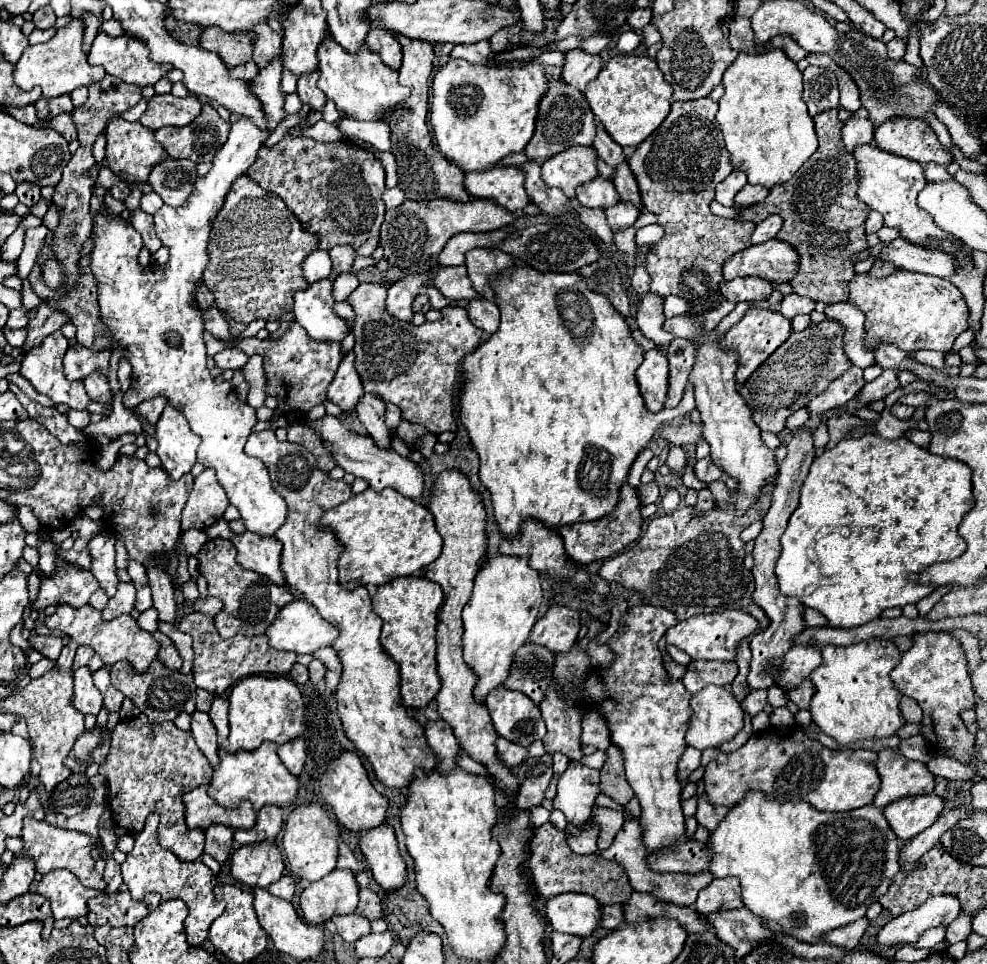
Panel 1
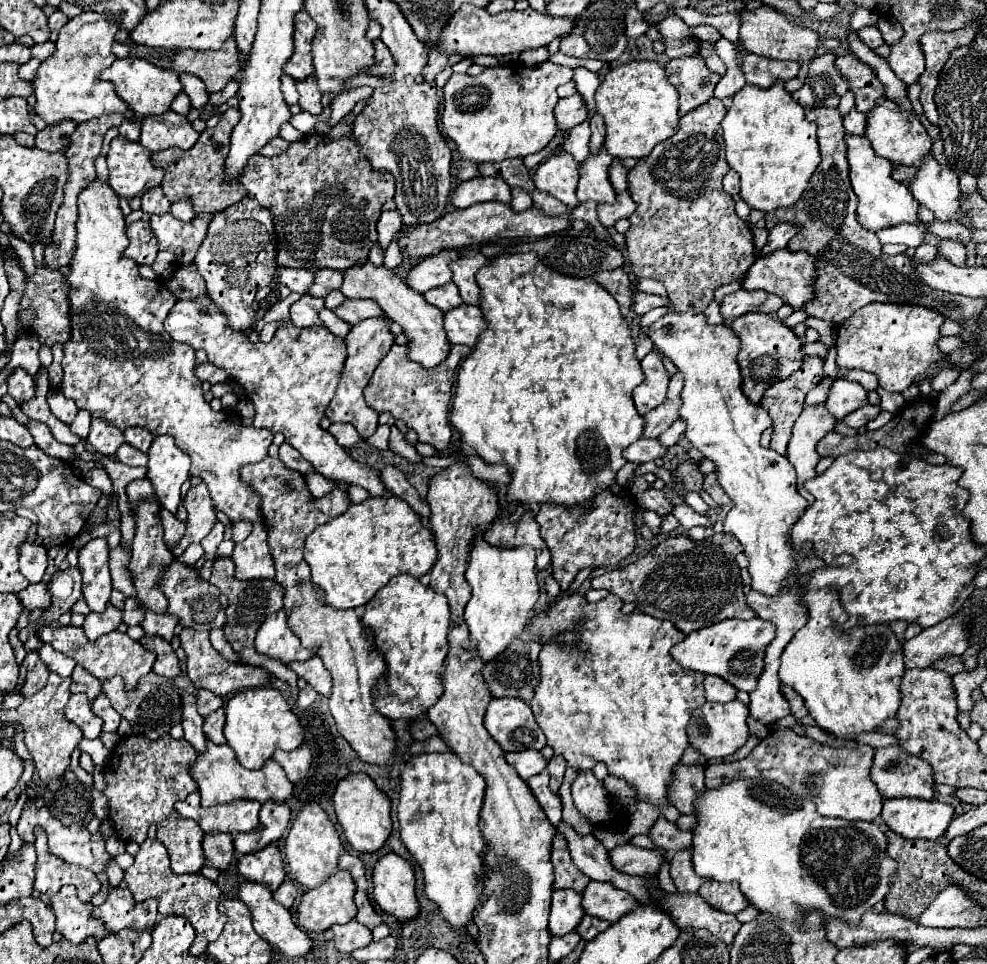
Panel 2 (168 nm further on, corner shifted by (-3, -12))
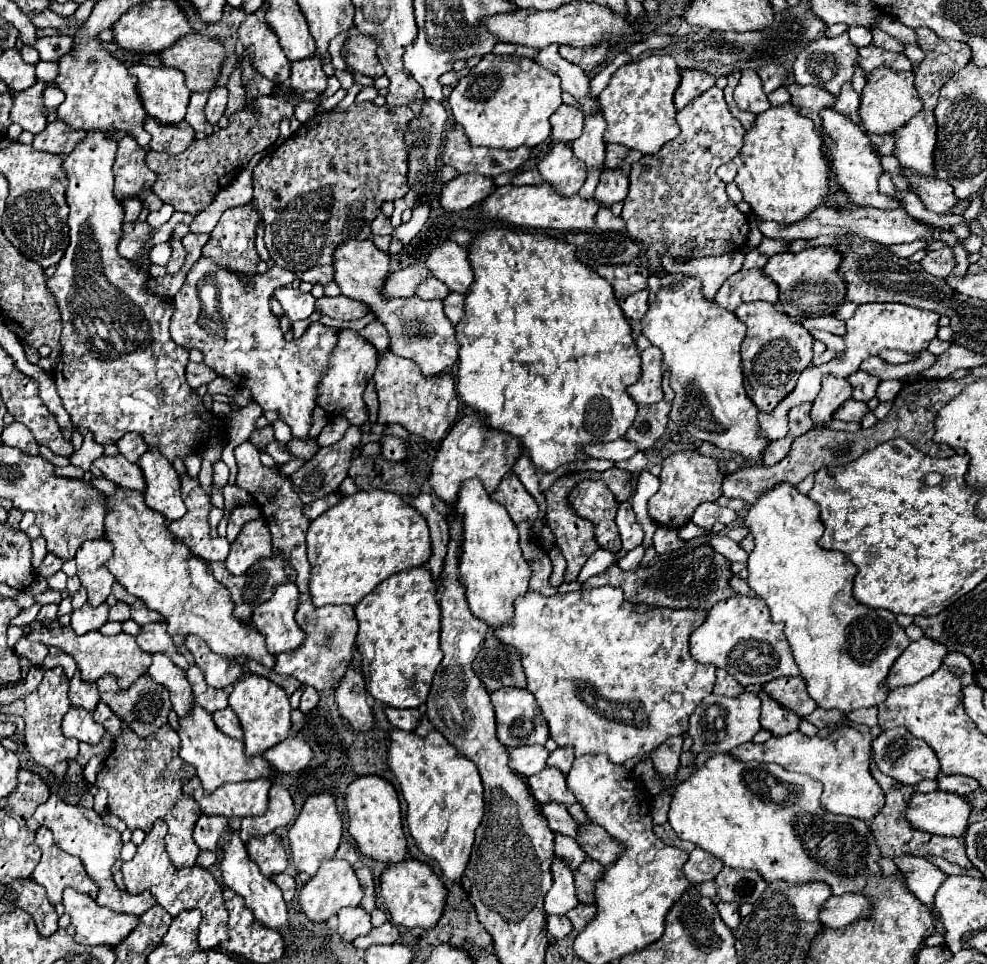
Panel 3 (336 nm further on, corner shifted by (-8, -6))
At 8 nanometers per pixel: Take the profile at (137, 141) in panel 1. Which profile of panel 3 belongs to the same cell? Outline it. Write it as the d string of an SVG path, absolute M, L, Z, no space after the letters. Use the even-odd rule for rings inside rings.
M125 135L119 141L119 149L115 155L115 197L117 199L127 199L135 197L141 191L147 191L153 187L157 175L147 169L145 165L145 153L131 135Z

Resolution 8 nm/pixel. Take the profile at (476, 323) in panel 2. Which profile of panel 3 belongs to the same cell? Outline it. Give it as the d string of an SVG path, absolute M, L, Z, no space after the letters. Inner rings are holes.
M449 293L447 299L443 301L443 309L445 309L445 315L447 319L451 319L451 323L459 323L461 315L463 315L463 295L461 293Z

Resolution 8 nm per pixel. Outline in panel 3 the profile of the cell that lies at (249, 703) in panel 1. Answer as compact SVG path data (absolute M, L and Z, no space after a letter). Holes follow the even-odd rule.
M247 673L243 675L243 679L239 679L233 685L233 691L229 693L229 707L235 709L243 733L245 733L245 755L253 757L253 755L261 755L263 751L267 751L269 747L285 741L291 735L291 707L289 707L289 697L285 693L283 687L275 685L273 681L255 675L255 673Z

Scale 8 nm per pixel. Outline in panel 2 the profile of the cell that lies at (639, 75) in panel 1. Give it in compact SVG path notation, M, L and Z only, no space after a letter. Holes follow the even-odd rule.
M632 61L608 71L596 91L596 111L604 117L604 147L614 159L646 157L658 143L676 133L680 119L678 93L656 61Z

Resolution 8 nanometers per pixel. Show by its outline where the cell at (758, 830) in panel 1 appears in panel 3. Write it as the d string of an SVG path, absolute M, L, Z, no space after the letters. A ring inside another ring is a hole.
M723 753L723 755L711 755L701 767L697 767L695 773L691 773L685 781L681 781L675 789L673 789L673 795L671 795L671 809L669 809L669 825L673 827L673 831L677 833L679 839L683 841L691 841L695 843L697 847L701 847L703 851L719 857L725 865L729 867L735 867L735 869L757 869L761 873L761 877L767 881L767 883L773 883L773 881L787 881L789 885L801 885L801 883L807 883L807 881L823 881L827 885L831 885L831 891L833 895L843 895L843 893L863 893L865 885L869 879L877 879L881 877L881 869L877 865L879 857L881 857L881 851L871 835L871 829L865 821L861 819L853 819L853 817L845 817L845 815L833 815L829 813L819 797L821 797L821 783L811 779L809 775L801 775L801 773L793 773L793 771L787 771L779 765L773 765L773 763L757 763L757 761L747 761L747 763L741 763L737 759L733 759L729 753Z

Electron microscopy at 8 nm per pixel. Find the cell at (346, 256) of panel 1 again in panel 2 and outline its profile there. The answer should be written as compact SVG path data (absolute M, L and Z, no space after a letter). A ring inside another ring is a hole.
M320 269L316 271L314 285L310 287L310 295L326 297L330 291L342 287L342 271L336 269Z

